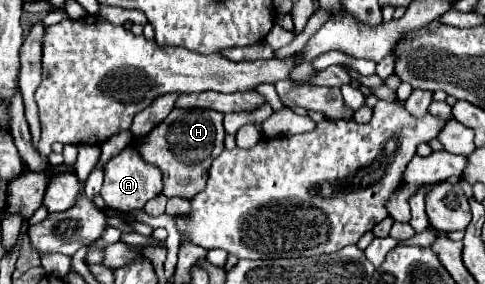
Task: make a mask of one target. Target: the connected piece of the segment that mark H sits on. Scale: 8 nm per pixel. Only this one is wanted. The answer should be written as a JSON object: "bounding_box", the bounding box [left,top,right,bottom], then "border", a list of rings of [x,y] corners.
{"bounding_box":[132,109,224,199],"border":[[[174,109],[162,123],[132,145],[146,163],[162,171],[162,195],[168,199],[192,199],[204,189],[208,169],[224,149],[222,117],[222,113],[210,109]]]}

